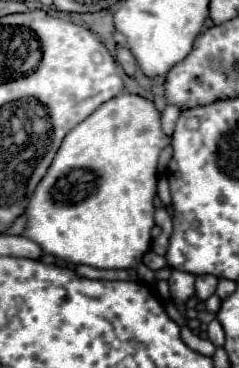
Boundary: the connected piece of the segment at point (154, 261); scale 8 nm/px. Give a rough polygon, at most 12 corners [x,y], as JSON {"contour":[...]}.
{"contour":[[152,250],[144,254],[144,264],[150,270],[168,266],[164,256]]}

